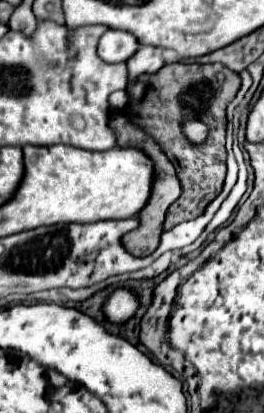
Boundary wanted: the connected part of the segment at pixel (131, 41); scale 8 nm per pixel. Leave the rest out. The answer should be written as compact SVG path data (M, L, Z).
M109 29L97 45L97 55L105 63L127 63L131 55L139 49L139 41L135 35L129 31L119 31L119 29Z

